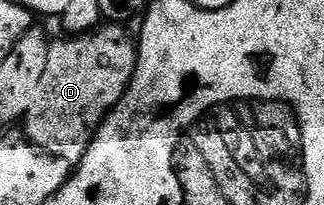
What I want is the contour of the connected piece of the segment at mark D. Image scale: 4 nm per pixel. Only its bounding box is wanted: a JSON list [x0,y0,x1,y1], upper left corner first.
[24,23,138,165]

